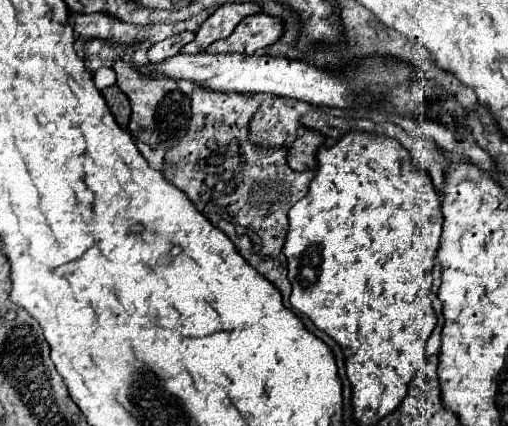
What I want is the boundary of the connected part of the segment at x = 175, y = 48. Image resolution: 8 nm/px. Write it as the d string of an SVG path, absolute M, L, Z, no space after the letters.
M181 32L181 34L177 34L177 36L165 38L165 40L157 42L157 44L153 44L153 46L147 50L147 58L149 58L149 62L167 60L167 58L179 54L181 48L183 48L185 44L189 44L193 38L195 38L193 32Z

